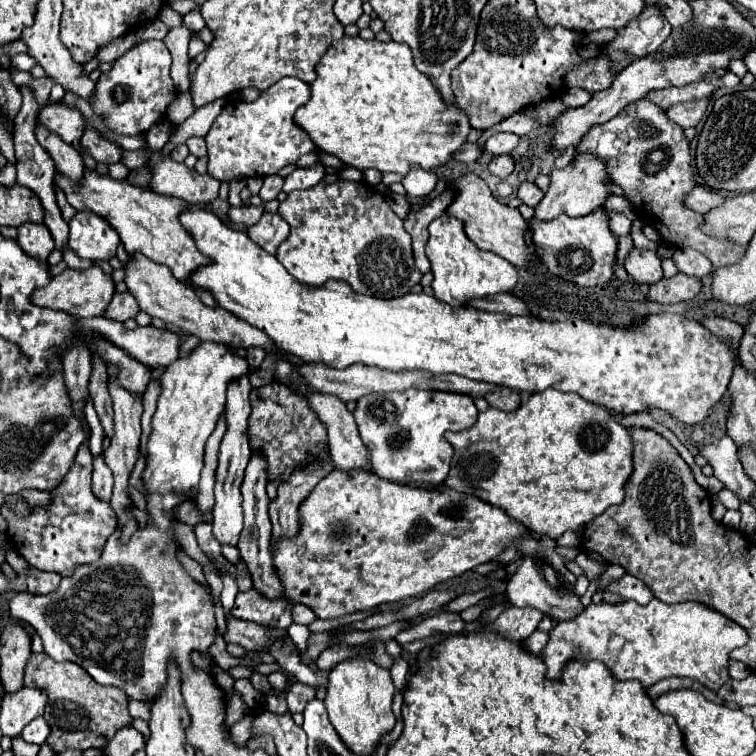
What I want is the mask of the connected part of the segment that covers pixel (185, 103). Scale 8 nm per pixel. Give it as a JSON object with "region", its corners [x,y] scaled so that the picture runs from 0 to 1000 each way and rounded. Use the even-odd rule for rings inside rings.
{"region":[[[243,122],[243,124],[235,124],[233,132],[225,138],[222,143],[222,153],[225,153],[225,161],[235,167],[235,156],[249,156],[257,151],[257,140],[251,135],[251,124]]]}

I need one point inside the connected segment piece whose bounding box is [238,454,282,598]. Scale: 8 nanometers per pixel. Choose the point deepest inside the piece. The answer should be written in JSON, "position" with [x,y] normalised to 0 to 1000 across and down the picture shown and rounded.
{"position":[336,721]}

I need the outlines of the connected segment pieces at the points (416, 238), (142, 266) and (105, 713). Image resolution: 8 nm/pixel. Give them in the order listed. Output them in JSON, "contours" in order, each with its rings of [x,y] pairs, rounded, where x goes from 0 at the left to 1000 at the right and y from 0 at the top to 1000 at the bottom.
{"contours":[[[[587,251],[582,259],[577,259],[566,270],[556,272],[550,280],[542,280],[540,288],[534,291],[534,302],[545,312],[548,347],[550,347],[550,354],[558,362],[569,357],[569,347],[566,347],[566,341],[561,336],[561,328],[563,328],[563,320],[566,320],[566,304],[563,302],[574,288],[579,288],[579,286],[585,286],[590,280],[598,262],[601,262],[601,251]]],[[[185,336],[185,341],[172,341],[164,373],[172,384],[172,389],[183,397],[185,407],[193,415],[198,415],[201,421],[212,421],[220,429],[233,429],[241,437],[246,437],[249,442],[262,444],[267,452],[272,452],[272,450],[275,452],[296,452],[310,463],[331,460],[331,458],[347,458],[354,466],[362,458],[362,452],[352,442],[347,442],[344,437],[339,437],[328,426],[312,421],[302,410],[296,410],[291,405],[286,405],[286,407],[270,405],[265,399],[265,394],[259,392],[259,386],[249,376],[228,368],[228,360],[220,352],[212,352],[201,344],[190,341],[188,336]]],[[[58,862],[53,865],[40,865],[40,873],[34,878],[34,889],[32,889],[32,907],[48,907],[48,910],[58,910],[63,915],[63,934],[58,942],[58,950],[66,955],[66,974],[63,974],[63,984],[71,989],[71,995],[85,995],[90,989],[101,989],[101,992],[116,992],[116,989],[135,989],[140,987],[140,981],[148,979],[148,974],[164,963],[175,958],[175,947],[169,944],[169,921],[153,910],[153,907],[135,907],[127,899],[119,897],[119,892],[93,876],[71,876],[69,870],[63,870]]]]}

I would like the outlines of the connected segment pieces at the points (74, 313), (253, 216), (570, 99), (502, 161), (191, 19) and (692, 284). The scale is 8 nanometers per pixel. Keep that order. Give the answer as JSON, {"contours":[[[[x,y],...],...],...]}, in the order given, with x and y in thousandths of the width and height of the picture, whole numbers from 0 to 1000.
{"contours":[[[[122,352],[116,357],[95,357],[87,354],[77,365],[71,365],[58,381],[50,381],[42,386],[42,399],[53,407],[66,407],[66,410],[82,410],[93,415],[95,421],[122,421],[122,418],[135,418],[138,410],[143,407],[143,399],[151,392],[151,373],[146,365],[140,365],[130,352]]],[[[304,272],[302,278],[302,286],[307,294],[315,294],[315,296],[325,296],[325,299],[336,299],[344,286],[349,280],[349,272]]],[[[754,116],[746,127],[743,127],[743,132],[746,132],[746,138],[751,140],[751,143],[762,143],[762,140],[770,140],[770,138],[775,138],[778,132],[780,132],[780,122],[775,122],[775,119],[770,119],[770,116]]],[[[675,204],[653,206],[651,214],[646,217],[646,225],[648,225],[653,233],[659,233],[661,238],[667,238],[669,233],[677,230],[677,225],[680,225],[680,212],[675,209]]],[[[257,13],[257,16],[251,16],[251,19],[246,19],[246,21],[241,24],[241,34],[246,34],[246,37],[254,40],[254,42],[262,42],[262,40],[267,40],[272,32],[270,32],[270,24],[267,24],[265,13]]],[[[897,360],[889,368],[876,368],[860,378],[857,394],[873,402],[894,402],[902,397],[915,397],[929,384],[929,370]]]]}

